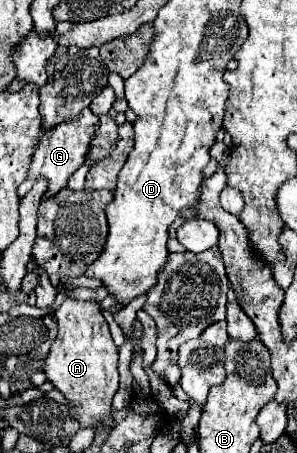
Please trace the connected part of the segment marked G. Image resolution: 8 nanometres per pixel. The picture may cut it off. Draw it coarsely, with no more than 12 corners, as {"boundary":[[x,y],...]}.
{"boundary":[[98,116],[76,120],[44,130],[34,146],[18,196],[46,176],[46,198],[66,188],[86,160]]}

